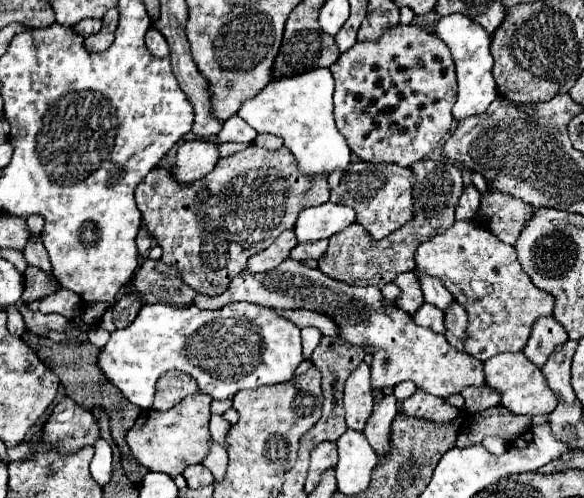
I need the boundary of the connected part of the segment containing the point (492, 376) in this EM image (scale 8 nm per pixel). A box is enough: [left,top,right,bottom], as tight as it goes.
[484,351,556,415]

